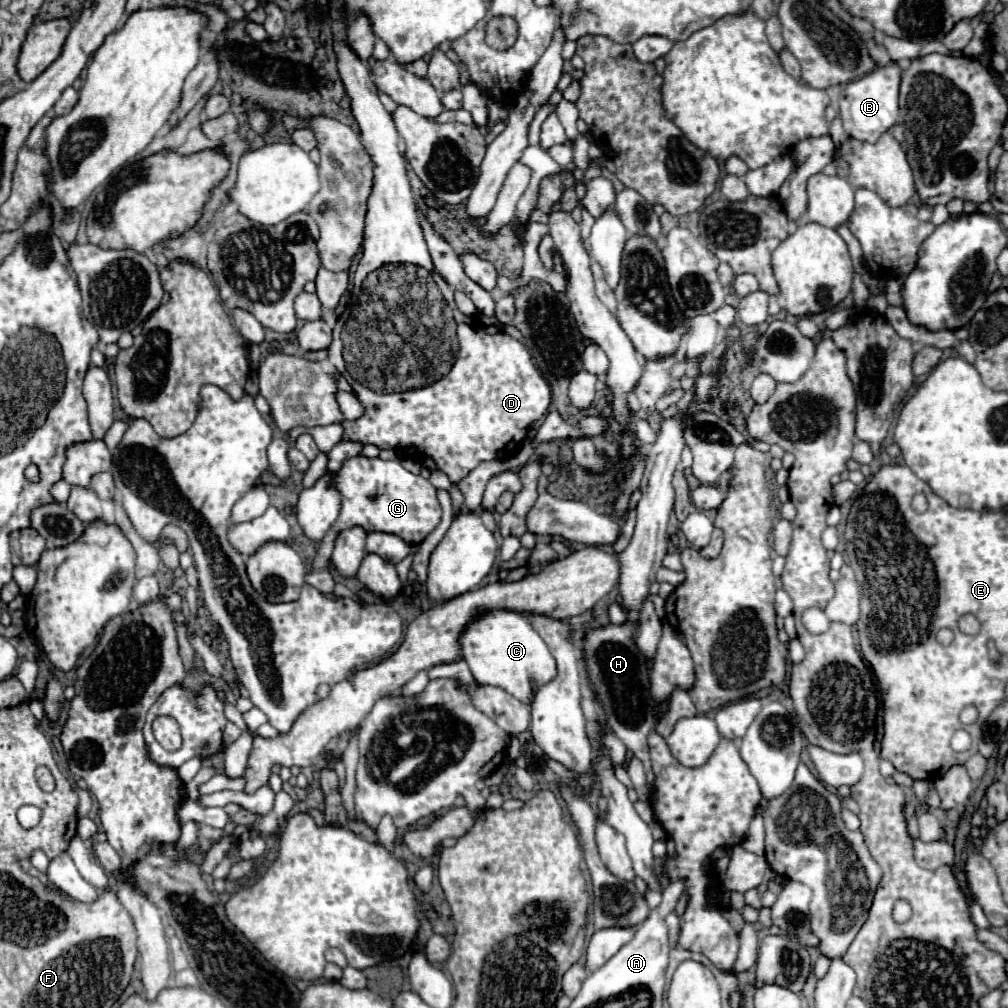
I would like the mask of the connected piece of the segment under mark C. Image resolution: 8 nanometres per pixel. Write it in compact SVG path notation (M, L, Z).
M484 610L476 614L462 630L460 638L462 658L468 662L474 678L482 686L498 686L530 704L534 686L546 684L556 676L556 660L546 642L532 630L530 622L512 610Z

